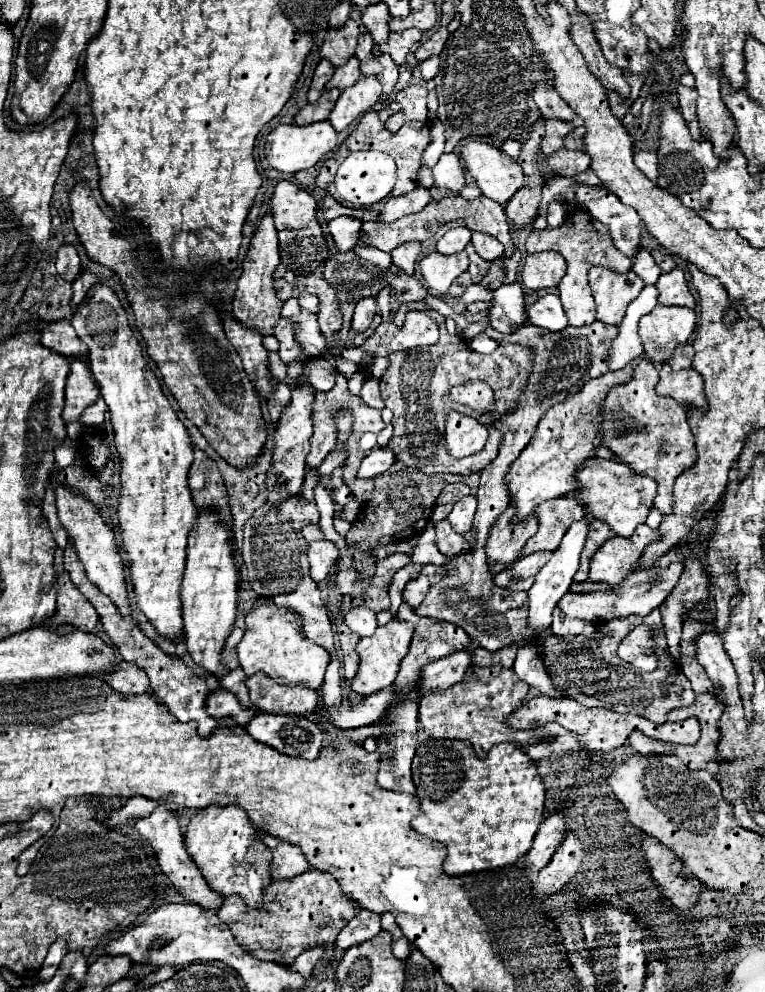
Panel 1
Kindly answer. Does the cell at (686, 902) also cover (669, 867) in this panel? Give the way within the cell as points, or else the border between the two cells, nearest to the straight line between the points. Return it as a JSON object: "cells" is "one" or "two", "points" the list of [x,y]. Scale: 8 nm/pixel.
{"cells":"one","points":[[670,887]]}

